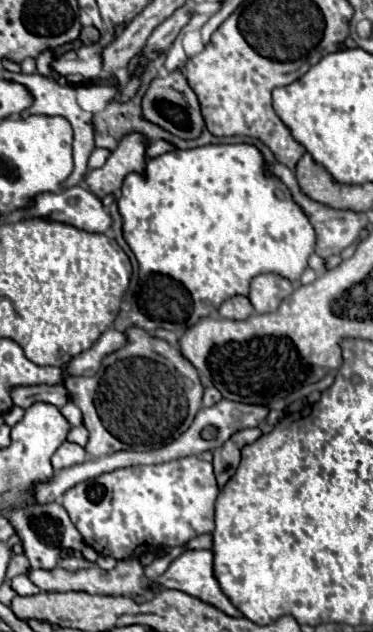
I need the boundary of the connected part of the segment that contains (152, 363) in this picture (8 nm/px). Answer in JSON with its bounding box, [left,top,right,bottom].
[65,328,203,456]

